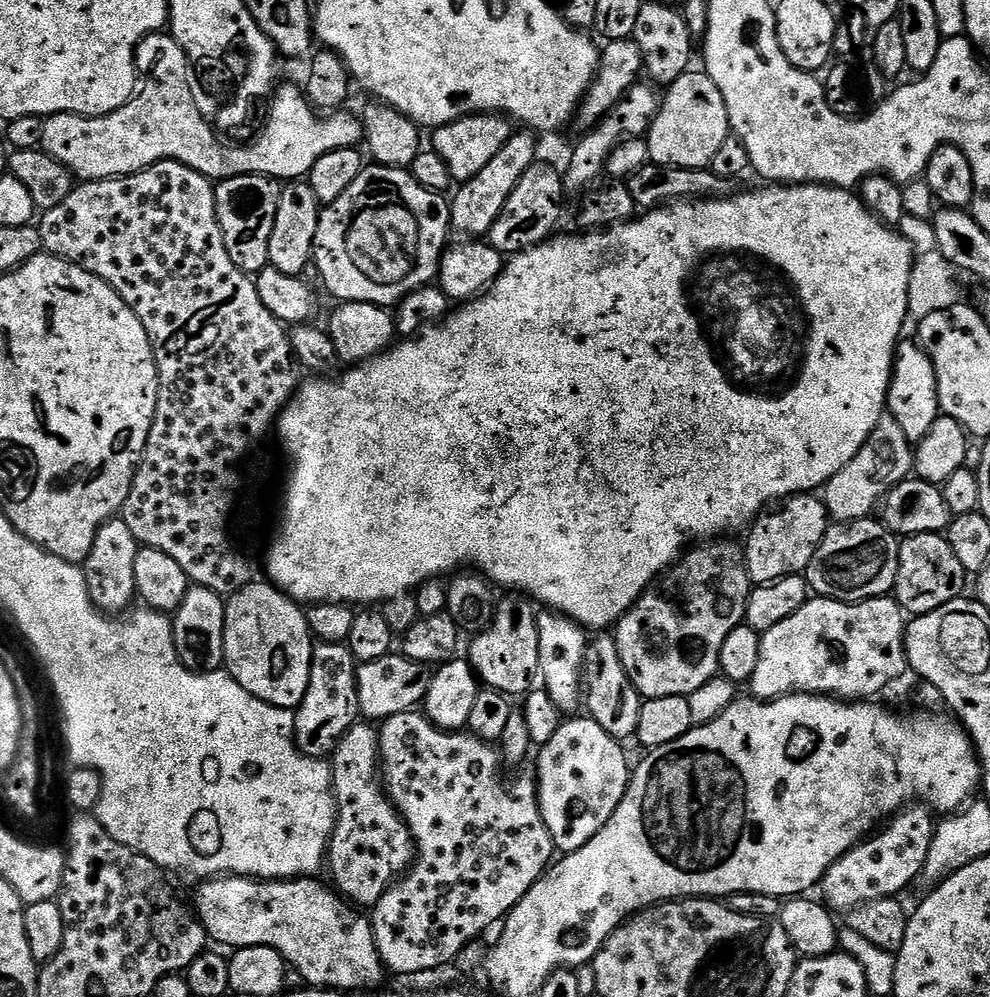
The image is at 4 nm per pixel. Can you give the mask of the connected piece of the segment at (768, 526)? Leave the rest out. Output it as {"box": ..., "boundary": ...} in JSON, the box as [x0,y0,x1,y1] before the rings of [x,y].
{"box":[742,494,830,585],"boundary":[[[801,494],[783,501],[777,512],[765,511],[747,529],[748,545],[742,548],[742,559],[753,585],[772,584],[787,576],[807,573],[810,562],[830,527],[828,507],[816,494]]]}

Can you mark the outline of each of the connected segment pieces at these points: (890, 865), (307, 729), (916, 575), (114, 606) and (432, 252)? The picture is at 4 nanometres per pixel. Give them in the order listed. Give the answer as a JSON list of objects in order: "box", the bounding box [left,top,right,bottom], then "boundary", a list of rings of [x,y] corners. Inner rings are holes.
[{"box":[822,806,937,914],"boundary":[[[909,806],[897,812],[879,831],[861,840],[830,866],[822,881],[823,903],[833,913],[847,914],[872,900],[899,897],[899,892],[906,891],[915,880],[921,879],[936,826],[937,821],[927,807]]]},{"box":[294,642,361,760],"boundary":[[[320,642],[313,647],[310,686],[306,690],[306,698],[302,698],[302,702],[294,709],[294,736],[303,756],[328,760],[346,732],[361,719],[357,667],[358,661],[347,643]]]},{"box":[894,532,964,617],"boundary":[[[927,532],[900,540],[894,599],[909,617],[930,614],[930,610],[938,610],[938,606],[946,606],[946,602],[961,599],[964,579],[962,562],[958,562],[943,535]]]},{"box":[82,518,141,614],"boundary":[[[122,518],[108,520],[102,526],[102,530],[98,530],[94,550],[90,550],[88,559],[84,561],[82,567],[92,603],[101,612],[120,614],[133,607],[133,605],[131,606],[132,600],[137,599],[136,559],[141,547],[134,538],[134,533],[130,531],[130,526],[126,526],[126,522]]]},{"box":[312,162,452,310],"boundary":[[[375,162],[365,166],[358,178],[354,178],[350,190],[320,213],[312,259],[329,294],[337,296],[335,299],[340,302],[366,302],[392,310],[414,290],[429,287],[440,275],[440,260],[452,227],[452,206],[444,199],[441,193],[426,190],[407,168],[391,168]]]}]

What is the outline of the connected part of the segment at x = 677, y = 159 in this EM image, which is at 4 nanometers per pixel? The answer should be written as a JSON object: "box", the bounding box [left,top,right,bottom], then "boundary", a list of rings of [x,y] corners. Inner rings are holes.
{"box":[646,70,729,168],"boundary":[[[689,70],[667,85],[663,93],[658,114],[646,133],[650,161],[662,166],[706,168],[729,135],[726,102],[722,102],[718,86],[714,86],[707,72]]]}

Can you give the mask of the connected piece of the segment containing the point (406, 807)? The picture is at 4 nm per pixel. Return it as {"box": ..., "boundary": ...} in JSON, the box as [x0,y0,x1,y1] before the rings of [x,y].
{"box":[371,710,554,976],"boundary":[[[413,710],[394,714],[379,725],[380,733],[380,771],[384,788],[392,800],[392,805],[400,812],[401,818],[408,823],[412,839],[416,844],[416,859],[408,872],[392,887],[384,892],[384,896],[371,909],[372,933],[376,936],[376,946],[380,949],[380,961],[389,973],[397,972],[400,976],[416,976],[419,972],[432,972],[443,964],[451,965],[465,946],[473,943],[482,932],[492,924],[497,924],[512,911],[521,898],[528,893],[530,886],[540,879],[553,863],[554,845],[547,830],[545,820],[541,816],[540,799],[536,797],[536,782],[531,775],[520,776],[504,785],[504,776],[500,773],[502,756],[496,752],[491,743],[480,740],[467,731],[445,732],[436,727],[423,711]]]}

